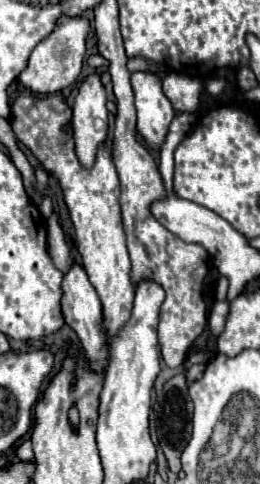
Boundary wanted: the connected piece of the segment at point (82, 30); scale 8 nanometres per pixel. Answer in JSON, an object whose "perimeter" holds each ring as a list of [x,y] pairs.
{"perimeter":[[[82,16],[80,18],[60,18],[56,30],[32,50],[28,58],[28,66],[18,76],[20,86],[34,94],[54,94],[58,90],[72,86],[82,72],[80,64],[84,64],[84,56],[86,56],[88,30],[90,30],[90,24]]]}

